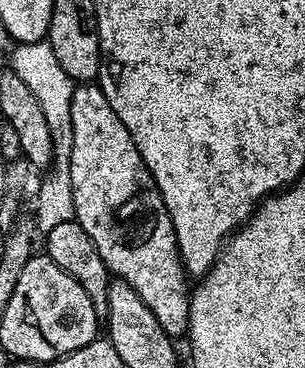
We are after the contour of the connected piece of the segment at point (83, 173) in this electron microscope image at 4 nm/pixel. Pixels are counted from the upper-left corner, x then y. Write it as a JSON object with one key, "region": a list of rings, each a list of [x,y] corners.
{"region":[[[80,82],[73,87],[70,102],[70,120],[74,122],[74,146],[70,154],[70,182],[74,190],[75,219],[90,234],[102,262],[106,262],[109,273],[117,280],[125,280],[134,286],[134,294],[150,306],[150,314],[158,318],[158,326],[173,338],[183,337],[188,330],[190,318],[190,277],[184,271],[184,261],[180,258],[180,247],[176,241],[174,222],[166,210],[166,202],[146,166],[130,130],[122,126],[122,118],[114,114],[114,106],[106,102],[106,94],[96,82]]]}

